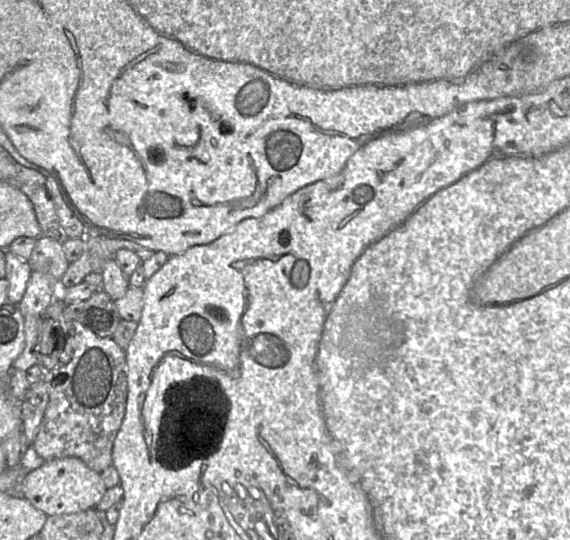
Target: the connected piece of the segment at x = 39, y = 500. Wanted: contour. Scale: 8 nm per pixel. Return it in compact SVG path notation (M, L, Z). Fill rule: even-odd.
M76 457L45 461L39 468L29 472L23 481L24 498L48 516L94 509L107 490L101 474Z

